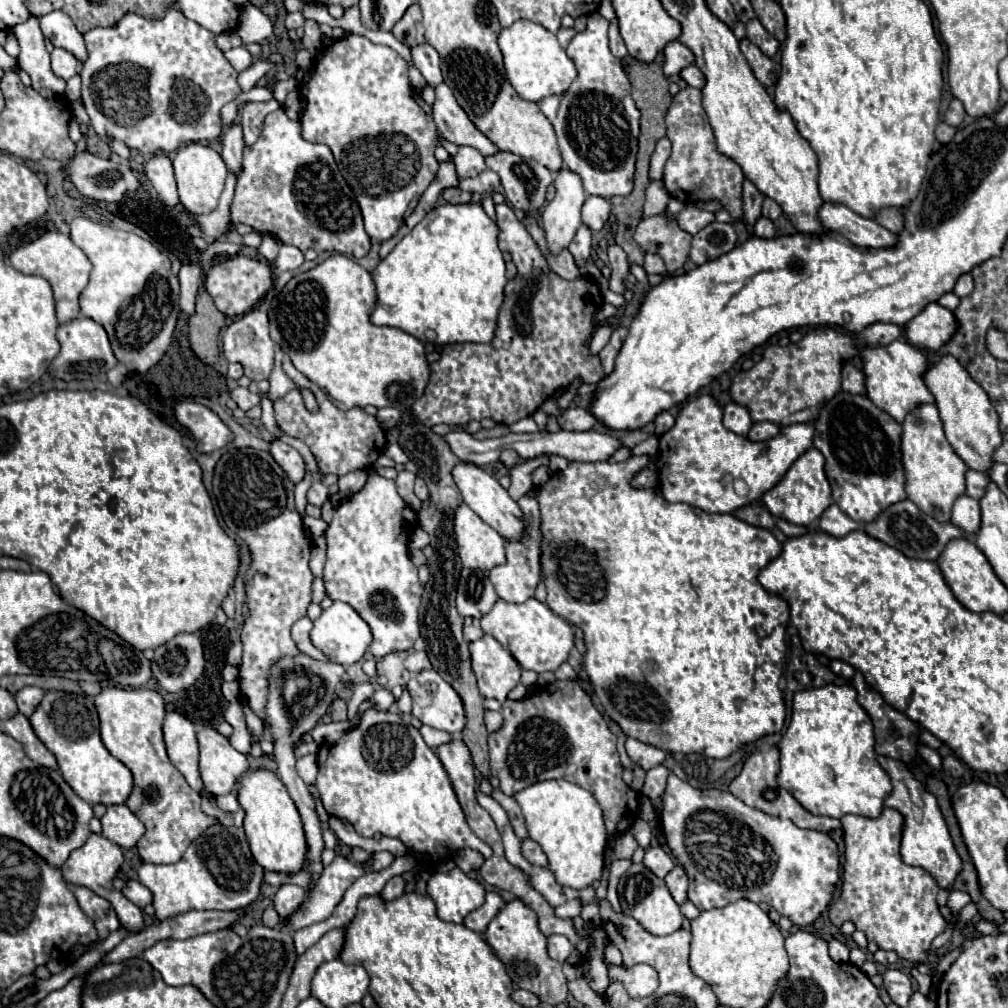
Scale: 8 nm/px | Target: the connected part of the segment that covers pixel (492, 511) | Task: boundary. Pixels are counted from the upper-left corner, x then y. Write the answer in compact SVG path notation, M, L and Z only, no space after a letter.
M460 463L452 469L452 477L454 477L454 483L458 485L462 497L464 497L464 503L484 521L488 523L494 531L498 531L504 539L522 539L522 521L520 521L520 507L518 503L514 503L508 495L506 489L500 487L500 483L488 475L484 469L480 469L478 465L472 465L472 463Z

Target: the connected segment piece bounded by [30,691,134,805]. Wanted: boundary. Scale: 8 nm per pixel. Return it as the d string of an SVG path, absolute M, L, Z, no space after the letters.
M46 691L40 707L36 707L36 711L30 715L30 725L36 731L38 739L54 753L60 773L78 797L82 797L90 805L126 803L134 787L132 773L104 747L100 739L98 713L90 697L66 691Z

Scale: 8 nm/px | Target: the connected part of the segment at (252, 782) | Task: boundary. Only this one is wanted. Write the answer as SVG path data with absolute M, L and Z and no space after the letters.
M254 769L244 773L236 783L236 797L244 809L244 831L250 851L266 871L276 873L298 873L306 857L304 827L300 823L300 813L292 803L284 783L270 769Z

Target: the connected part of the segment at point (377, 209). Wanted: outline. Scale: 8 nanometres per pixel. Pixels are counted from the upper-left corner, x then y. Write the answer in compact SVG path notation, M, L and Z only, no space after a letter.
M348 33L344 39L334 41L318 53L310 79L300 83L300 95L306 101L300 115L302 137L310 143L324 143L330 147L340 173L352 187L360 205L366 233L378 241L390 239L404 223L406 211L412 213L440 167L434 157L438 129L434 119L426 115L414 99L416 93L408 79L408 63L388 45L374 45L362 35Z

